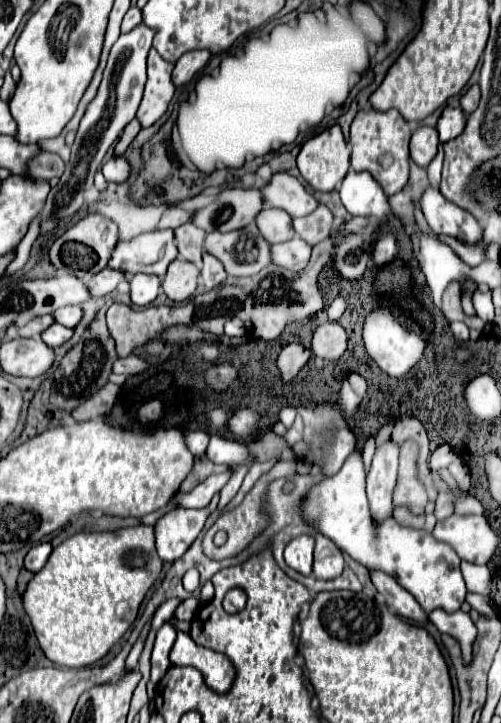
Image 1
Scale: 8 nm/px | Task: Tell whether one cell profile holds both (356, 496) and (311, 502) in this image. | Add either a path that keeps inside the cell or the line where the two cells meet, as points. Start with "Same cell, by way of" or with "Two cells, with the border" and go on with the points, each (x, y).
Same cell, by way of (341, 502)

